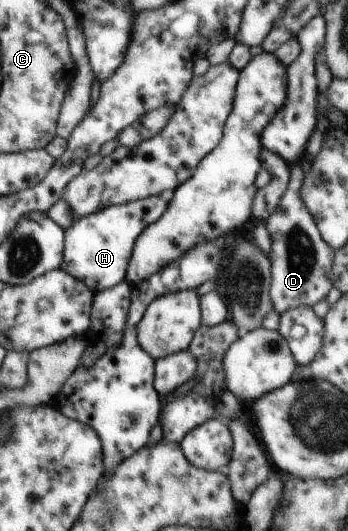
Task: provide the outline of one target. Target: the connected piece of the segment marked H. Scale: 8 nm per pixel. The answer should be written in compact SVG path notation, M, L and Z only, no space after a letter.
M160 194L160 196L150 196L150 198L138 200L138 202L127 202L118 206L112 205L77 220L72 226L65 229L65 247L60 270L78 278L84 286L89 286L94 292L103 291L120 284L126 278L128 263L136 239L142 234L144 228L150 226L152 222L156 222L166 212L168 202L170 202L170 196Z

